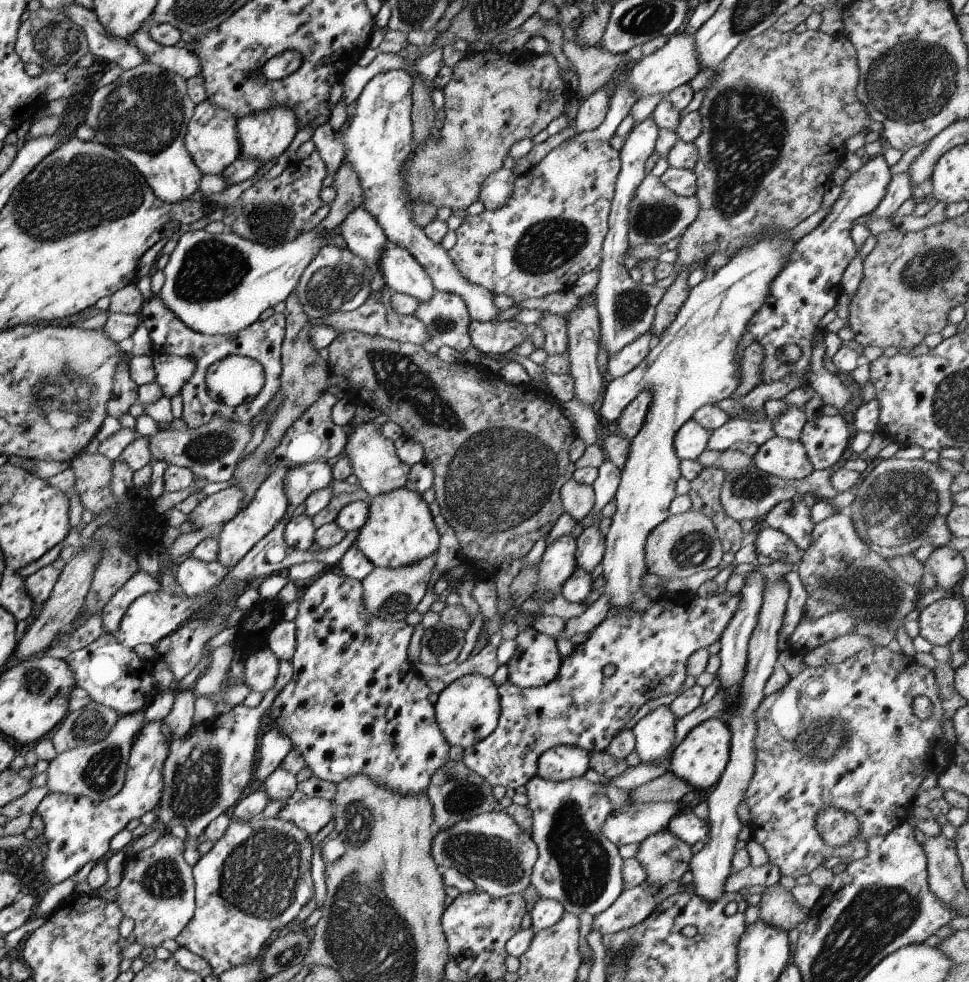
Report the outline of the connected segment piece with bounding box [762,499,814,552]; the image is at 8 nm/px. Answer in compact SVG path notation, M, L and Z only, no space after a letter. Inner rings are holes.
M789 499L768 510L762 522L763 525L785 534L802 552L811 542L810 534L814 527L809 518L809 510L801 501L792 502Z

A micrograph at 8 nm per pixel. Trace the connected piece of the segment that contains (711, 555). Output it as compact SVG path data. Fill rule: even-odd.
M694 510L668 515L667 518L664 518L663 522L655 526L647 535L643 550L643 560L645 560L647 574L655 574L664 579L685 578L691 576L691 574L707 570L707 568L718 566L721 564L721 555L723 553L715 528L713 528L709 518Z

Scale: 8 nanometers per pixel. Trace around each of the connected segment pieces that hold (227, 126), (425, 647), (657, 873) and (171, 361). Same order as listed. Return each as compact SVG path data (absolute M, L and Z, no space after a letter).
M207 99L194 105L191 118L186 124L183 144L201 174L213 175L218 171L221 172L239 157L239 143L235 132L237 121L231 112L211 106Z
M437 621L421 635L419 660L425 664L449 664L455 661L464 643L464 632Z
M665 829L640 842L634 857L645 870L647 884L661 888L667 882L679 881L688 870L691 856L691 847Z
M154 351L150 356L152 360L153 372L155 372L155 382L161 388L162 395L169 400L180 394L181 386L189 382L195 370L195 360L189 356L177 356Z

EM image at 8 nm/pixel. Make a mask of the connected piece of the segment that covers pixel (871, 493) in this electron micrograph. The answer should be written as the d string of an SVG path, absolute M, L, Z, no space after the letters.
M922 458L883 459L867 472L846 511L855 534L886 561L914 553L923 544L931 544L935 549L949 545L953 535L947 528L947 513L953 508L949 491L953 476Z

